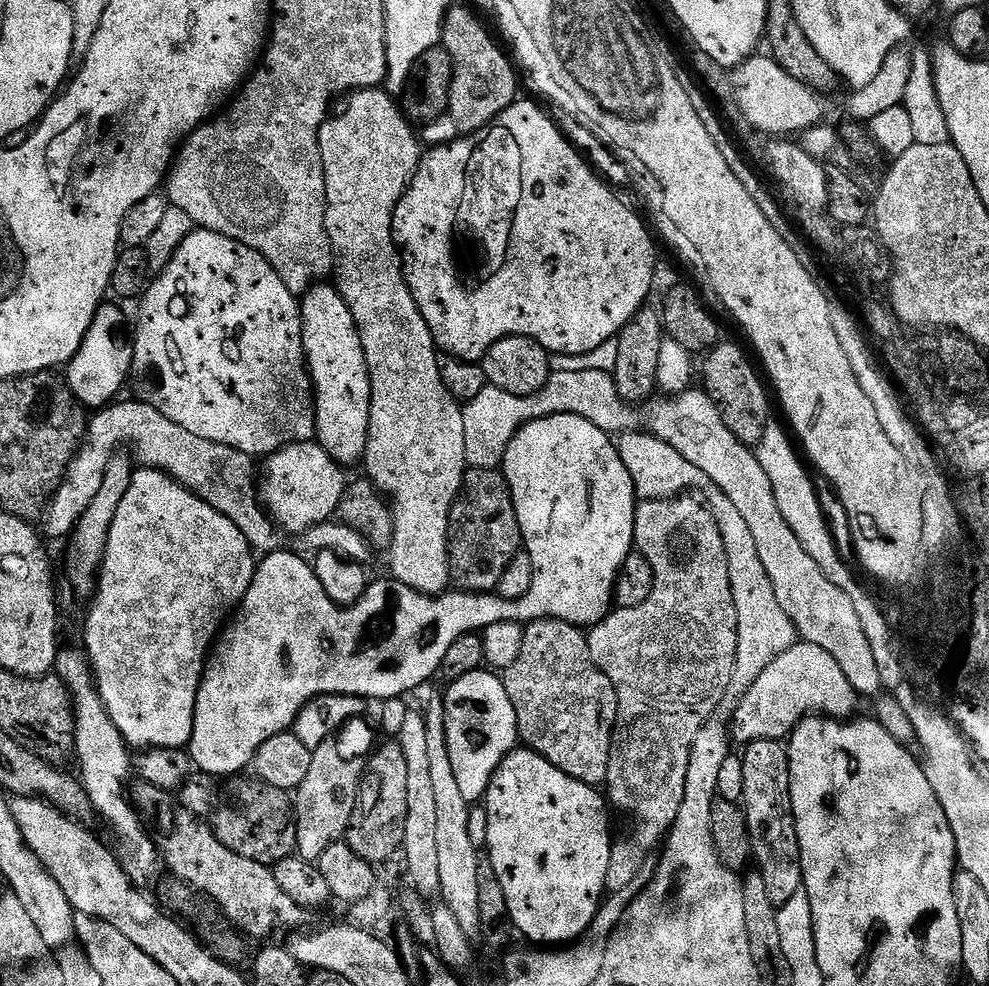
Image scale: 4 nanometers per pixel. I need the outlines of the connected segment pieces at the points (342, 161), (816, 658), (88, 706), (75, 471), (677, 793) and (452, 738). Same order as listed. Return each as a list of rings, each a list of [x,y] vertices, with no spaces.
[[[361,88],[351,93],[348,109],[341,116],[333,115],[324,121],[320,128],[320,153],[324,163],[324,177],[326,178],[326,198],[328,199],[328,214],[326,216],[326,228],[328,237],[332,243],[332,262],[334,265],[335,288],[340,291],[346,306],[350,306],[350,314],[354,314],[356,329],[362,342],[362,350],[366,358],[368,367],[368,377],[372,387],[372,401],[370,402],[370,422],[368,423],[368,451],[365,452],[362,461],[363,467],[368,467],[366,472],[367,479],[375,484],[376,489],[383,494],[391,509],[392,521],[394,522],[394,542],[392,547],[387,549],[388,564],[392,567],[390,572],[391,579],[398,584],[404,584],[410,590],[421,592],[427,596],[439,596],[450,588],[452,575],[448,565],[448,519],[452,503],[455,502],[460,487],[464,485],[464,474],[468,471],[466,462],[466,422],[464,421],[464,409],[461,401],[456,400],[446,390],[442,382],[442,374],[438,374],[438,349],[430,326],[426,326],[426,318],[418,310],[414,302],[414,294],[408,288],[408,283],[404,277],[404,265],[400,258],[400,249],[396,247],[396,238],[392,235],[392,223],[398,202],[404,196],[412,179],[416,176],[416,171],[420,168],[422,159],[421,141],[412,133],[413,125],[407,116],[404,115],[401,105],[394,101],[393,93],[379,88]]]
[[[794,643],[760,671],[760,677],[741,698],[736,717],[730,720],[731,739],[735,743],[737,740],[740,746],[747,746],[753,740],[787,741],[792,731],[808,716],[819,714],[847,721],[859,713],[856,711],[862,703],[860,693],[850,686],[842,666],[838,666],[822,646]]]
[[[61,651],[56,657],[55,671],[64,685],[72,694],[72,702],[76,706],[76,751],[75,763],[80,763],[79,779],[82,781],[86,794],[92,803],[93,813],[108,823],[110,831],[116,835],[120,845],[115,845],[114,851],[124,867],[132,883],[137,886],[146,886],[159,872],[162,872],[162,857],[156,846],[156,841],[150,835],[149,829],[139,812],[132,806],[130,792],[126,785],[128,775],[134,772],[134,760],[130,753],[130,746],[122,738],[118,726],[108,716],[106,706],[96,689],[92,666],[79,651]]]
[[[128,400],[125,404],[120,403],[113,402],[107,408],[99,409],[93,415],[96,417],[87,421],[86,439],[68,468],[66,482],[57,488],[42,516],[42,532],[49,541],[71,537],[82,514],[86,514],[90,502],[94,502],[94,494],[98,494],[102,487],[108,463],[121,451],[120,444],[132,444],[131,455],[143,467],[165,472],[182,487],[189,488],[195,496],[202,498],[202,502],[226,514],[226,518],[230,518],[230,522],[246,534],[246,542],[250,542],[253,552],[267,554],[281,551],[282,532],[258,495],[257,461],[253,457],[242,450],[190,434],[190,430],[178,426],[178,422],[170,422],[170,418],[166,418],[166,414],[159,412],[151,402],[139,404],[136,400]]]
[[[681,494],[671,500],[637,503],[635,547],[639,555],[649,560],[654,570],[654,590],[650,598],[637,608],[616,608],[599,624],[591,625],[587,633],[590,654],[606,678],[610,678],[618,698],[606,796],[615,807],[617,804],[626,815],[632,816],[636,823],[629,840],[612,845],[610,870],[606,874],[609,893],[633,887],[648,852],[656,847],[657,851],[672,831],[686,798],[686,774],[692,747],[700,731],[719,710],[736,672],[736,655],[742,652],[726,546],[722,542],[718,522],[703,499]]]
[[[492,670],[471,672],[462,678],[451,681],[447,687],[448,693],[443,693],[442,696],[444,717],[446,718],[446,746],[450,750],[450,763],[454,766],[458,786],[462,789],[466,802],[472,806],[487,797],[488,787],[498,766],[517,747],[518,733],[514,702],[510,702],[510,694],[506,694],[503,679]]]

